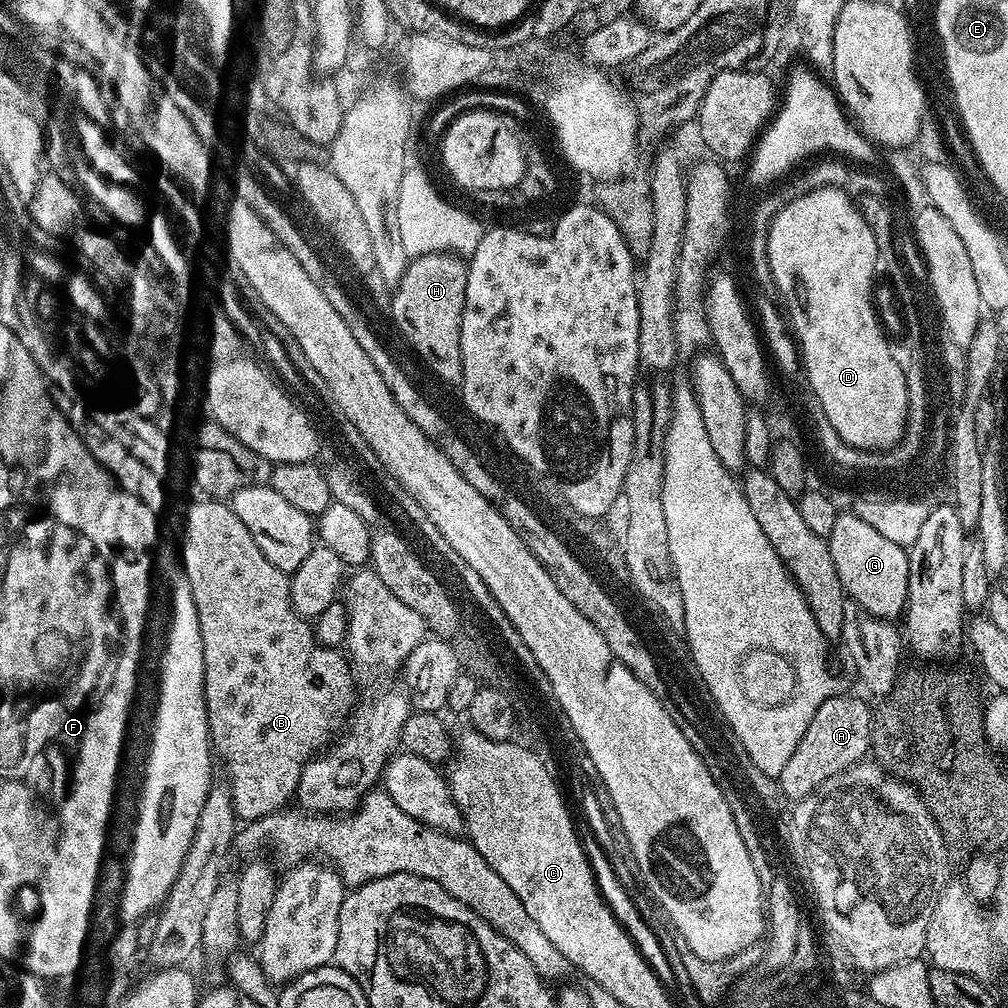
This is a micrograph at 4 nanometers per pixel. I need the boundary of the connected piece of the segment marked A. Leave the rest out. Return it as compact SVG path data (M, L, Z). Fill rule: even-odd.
M834 694L818 706L814 718L810 718L810 726L806 726L806 734L802 734L802 742L790 754L790 762L780 775L780 788L789 801L795 802L808 796L822 782L834 778L851 764L859 764L869 755L872 747L873 709L868 709L864 700L851 700L848 696Z

